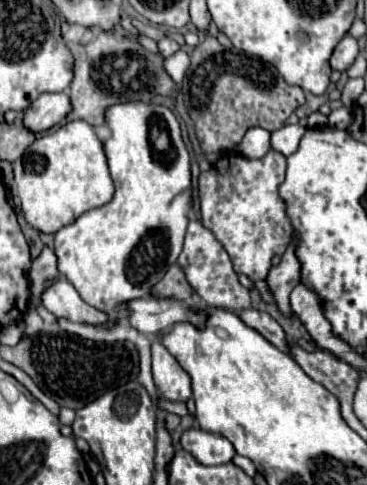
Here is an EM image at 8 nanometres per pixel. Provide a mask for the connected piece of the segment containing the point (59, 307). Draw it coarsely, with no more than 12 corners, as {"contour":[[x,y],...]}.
{"contour":[[65,279],[43,293],[43,307],[81,325],[115,325],[115,319],[79,299]]}

